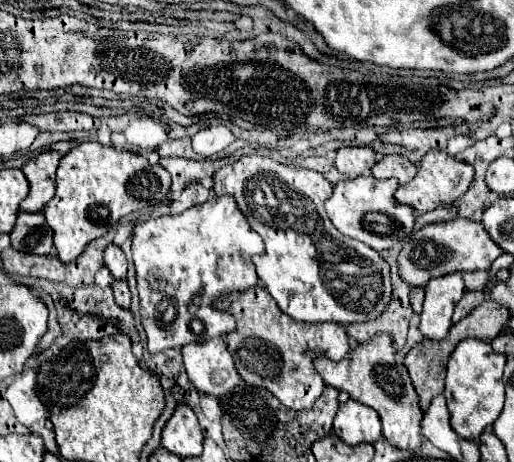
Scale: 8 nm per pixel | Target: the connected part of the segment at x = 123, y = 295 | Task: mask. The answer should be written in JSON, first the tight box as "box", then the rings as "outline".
{"box":[111,280,131,310],"outline":[[[115,280],[115,282],[111,284],[111,288],[113,288],[113,294],[115,294],[115,302],[117,302],[121,308],[129,310],[129,306],[131,306],[131,292],[129,292],[127,282],[125,282],[125,280]]]}

